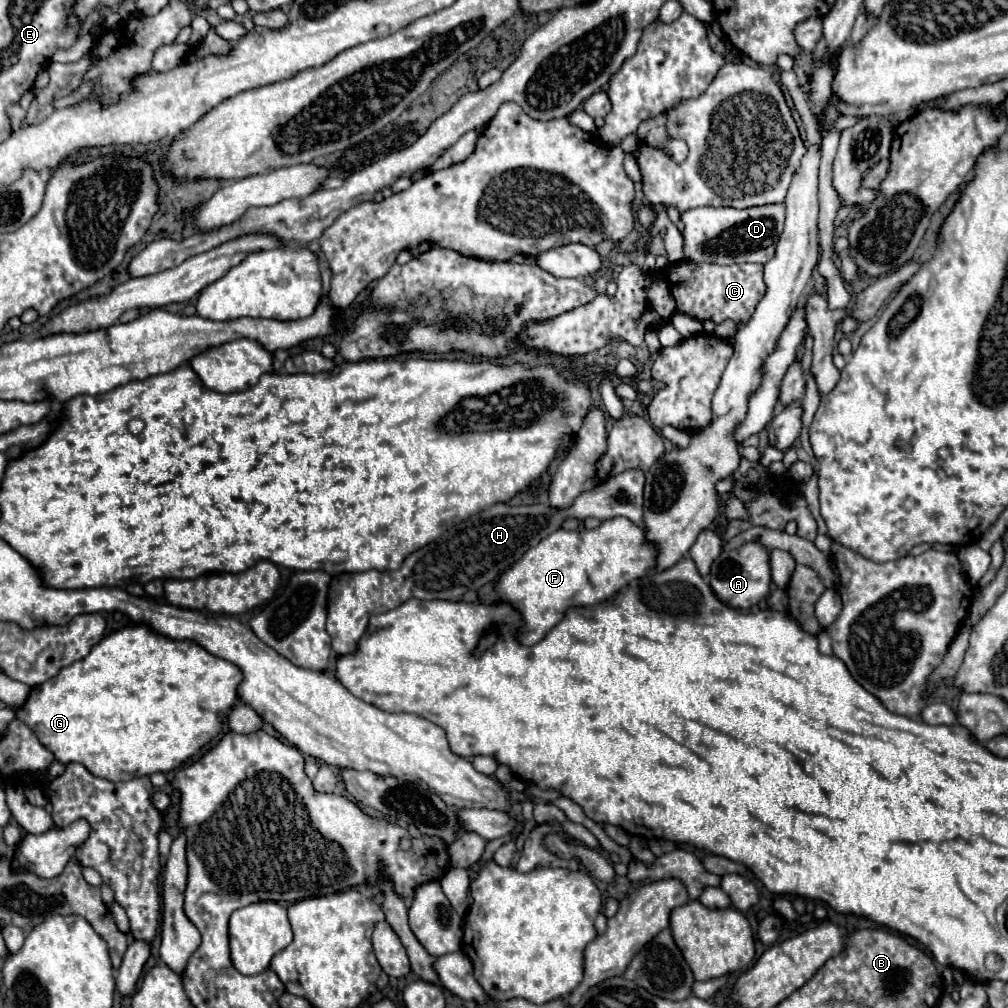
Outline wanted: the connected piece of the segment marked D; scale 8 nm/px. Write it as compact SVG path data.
M764 205L750 209L696 207L682 211L684 259L692 263L766 263L772 259L778 237L784 229L784 205Z

